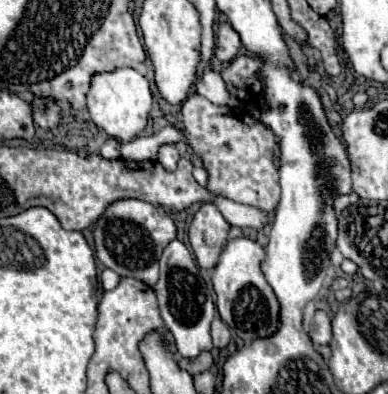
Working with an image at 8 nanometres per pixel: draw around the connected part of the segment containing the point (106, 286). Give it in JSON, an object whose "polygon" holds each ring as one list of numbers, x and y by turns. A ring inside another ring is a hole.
{"polygon":[[105,268,100,275,100,281,104,290,112,290,119,282,119,275,109,268]]}

